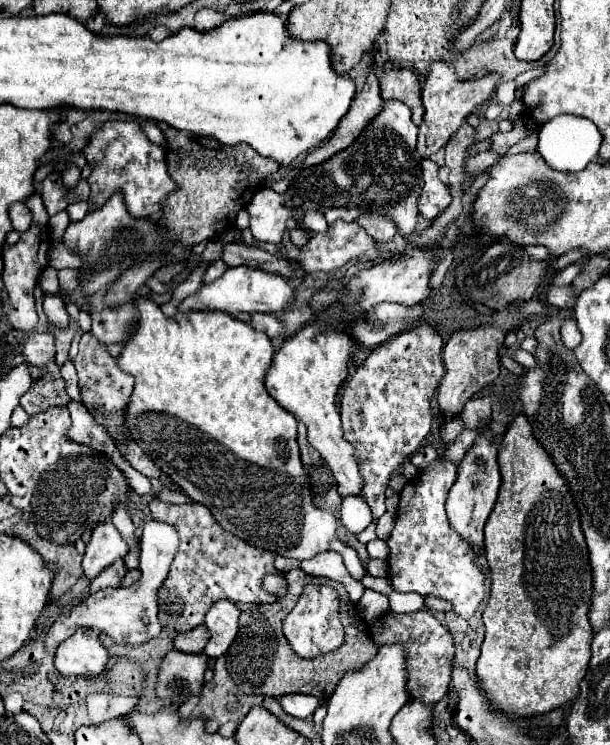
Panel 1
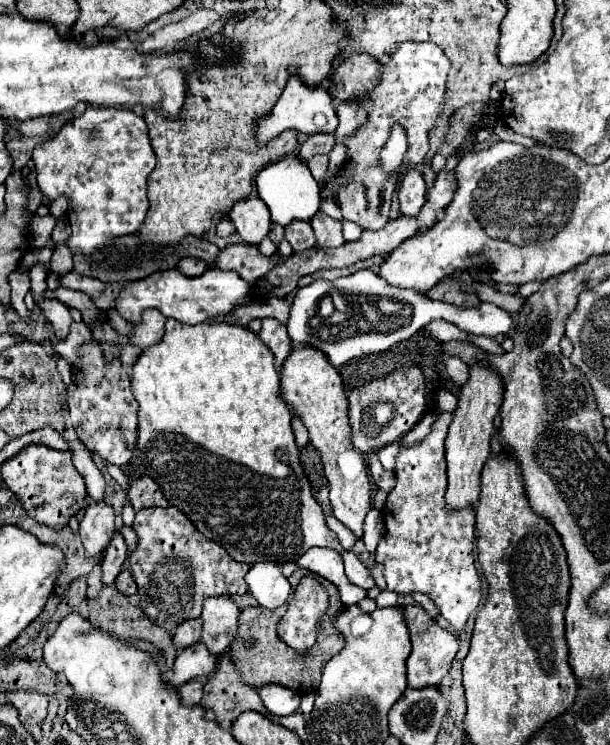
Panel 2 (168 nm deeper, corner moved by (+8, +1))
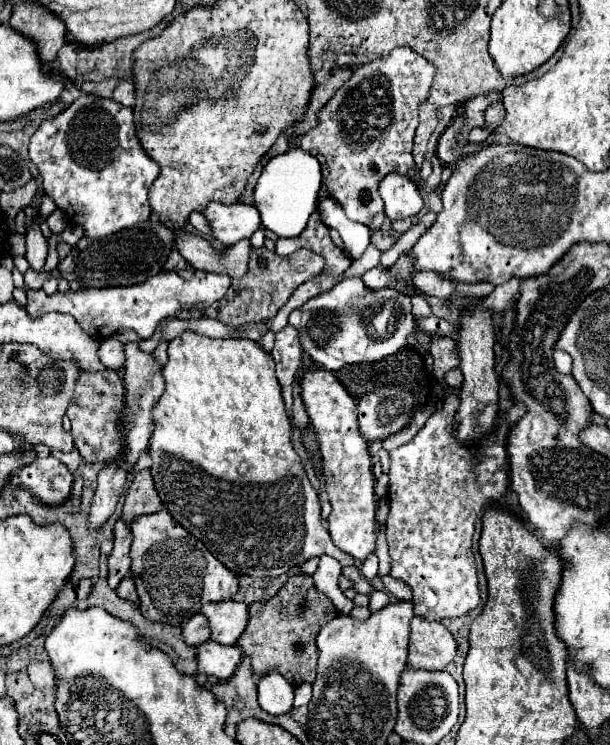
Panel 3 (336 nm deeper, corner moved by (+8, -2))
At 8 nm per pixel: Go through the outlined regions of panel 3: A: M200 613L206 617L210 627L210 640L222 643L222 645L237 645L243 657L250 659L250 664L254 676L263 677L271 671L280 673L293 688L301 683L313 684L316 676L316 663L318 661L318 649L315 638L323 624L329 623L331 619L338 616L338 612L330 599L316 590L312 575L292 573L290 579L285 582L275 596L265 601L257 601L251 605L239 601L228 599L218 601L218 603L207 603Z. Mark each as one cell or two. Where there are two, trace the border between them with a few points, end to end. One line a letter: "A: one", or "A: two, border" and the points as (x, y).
A: two, border (248, 606), (247, 624), (236, 643)

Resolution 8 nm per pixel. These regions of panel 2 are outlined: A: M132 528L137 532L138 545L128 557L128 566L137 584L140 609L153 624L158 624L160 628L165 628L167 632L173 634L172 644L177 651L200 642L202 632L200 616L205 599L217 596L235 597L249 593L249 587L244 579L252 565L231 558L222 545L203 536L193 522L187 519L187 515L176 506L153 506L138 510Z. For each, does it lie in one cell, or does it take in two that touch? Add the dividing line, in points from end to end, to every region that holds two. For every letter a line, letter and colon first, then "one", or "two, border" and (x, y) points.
A: two, border (199, 618), (195, 617), (183, 621), (173, 633)

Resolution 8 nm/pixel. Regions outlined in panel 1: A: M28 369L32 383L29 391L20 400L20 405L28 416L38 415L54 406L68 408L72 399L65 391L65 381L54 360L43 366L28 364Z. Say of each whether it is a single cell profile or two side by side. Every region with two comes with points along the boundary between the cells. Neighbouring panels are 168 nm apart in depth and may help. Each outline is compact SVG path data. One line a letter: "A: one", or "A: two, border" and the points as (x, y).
A: one

